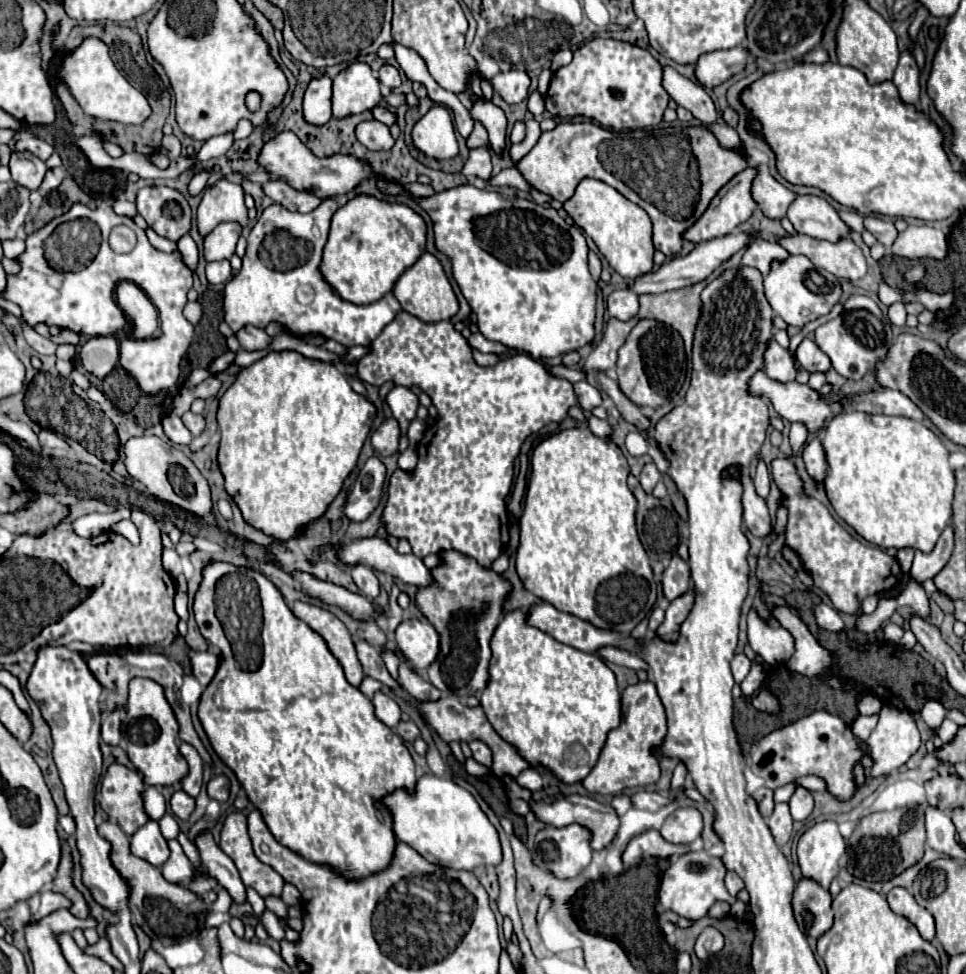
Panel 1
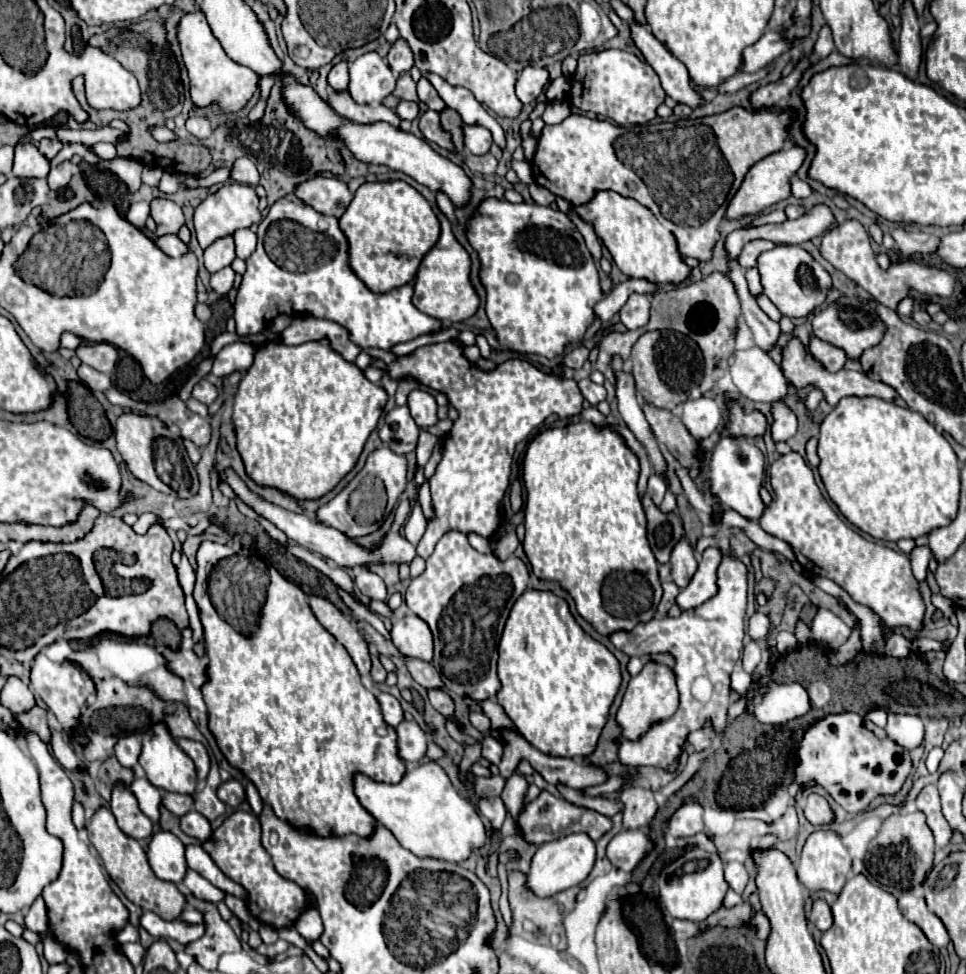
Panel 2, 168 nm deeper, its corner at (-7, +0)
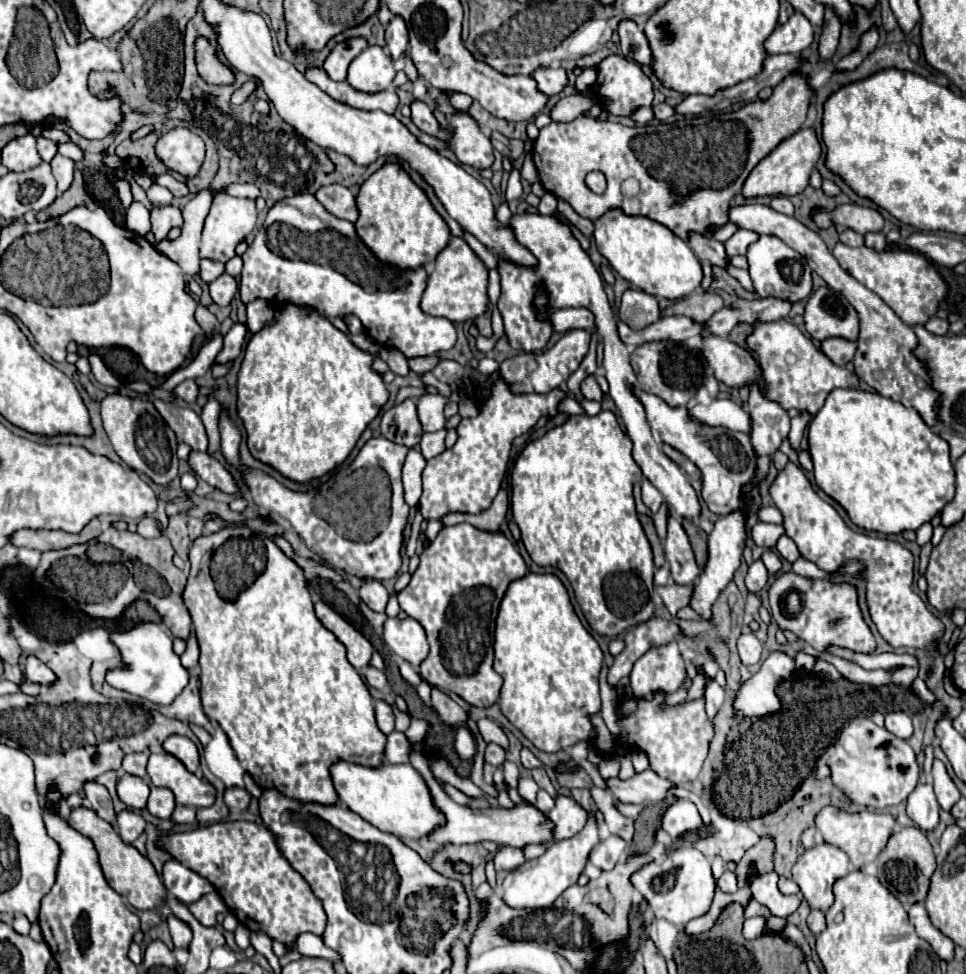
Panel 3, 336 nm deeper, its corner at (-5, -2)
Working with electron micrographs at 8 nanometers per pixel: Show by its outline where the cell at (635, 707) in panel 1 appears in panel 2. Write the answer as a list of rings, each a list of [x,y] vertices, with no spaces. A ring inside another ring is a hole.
[[[646,661],[642,671],[630,679],[628,689],[624,693],[622,705],[618,709],[618,723],[622,727],[622,737],[624,739],[638,739],[642,733],[646,733],[650,729],[652,723],[658,723],[662,719],[668,719],[670,715],[674,715],[674,711],[678,709],[678,689],[676,689],[676,679],[674,679],[674,671],[666,665],[654,663],[654,661]]]

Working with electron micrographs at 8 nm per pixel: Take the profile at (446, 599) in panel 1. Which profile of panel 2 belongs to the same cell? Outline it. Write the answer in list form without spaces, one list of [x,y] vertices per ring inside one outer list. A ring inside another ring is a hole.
[[[446,531],[446,535],[442,535],[442,539],[438,541],[434,553],[426,559],[426,571],[410,581],[404,595],[406,607],[428,623],[434,635],[432,665],[440,673],[440,679],[450,693],[474,701],[486,701],[496,697],[496,693],[500,691],[500,681],[496,675],[498,641],[514,601],[528,589],[528,577],[530,573],[526,563],[516,555],[500,561],[494,553],[478,553],[468,543],[466,535],[462,535],[462,531]]]

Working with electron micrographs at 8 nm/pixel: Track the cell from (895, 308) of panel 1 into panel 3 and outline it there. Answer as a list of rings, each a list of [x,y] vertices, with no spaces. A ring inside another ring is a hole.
[[[930,317],[930,319],[924,323],[924,327],[926,327],[930,333],[934,333],[934,335],[946,335],[946,331],[948,331],[948,321],[938,319],[938,317]]]

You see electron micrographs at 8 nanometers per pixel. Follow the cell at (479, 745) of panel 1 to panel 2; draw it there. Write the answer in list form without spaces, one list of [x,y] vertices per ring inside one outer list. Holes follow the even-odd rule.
[[[484,737],[484,741],[482,741],[482,757],[484,759],[498,765],[500,759],[502,759],[502,753],[504,753],[504,749],[494,737]]]

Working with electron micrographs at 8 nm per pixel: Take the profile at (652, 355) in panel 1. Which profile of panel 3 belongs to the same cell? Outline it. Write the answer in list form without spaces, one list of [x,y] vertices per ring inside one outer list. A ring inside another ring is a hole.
[[[672,339],[648,341],[638,345],[636,351],[630,355],[630,361],[638,377],[638,387],[644,393],[658,395],[670,407],[686,405],[704,383],[704,355],[700,353],[700,349],[690,349],[688,345],[676,343]]]

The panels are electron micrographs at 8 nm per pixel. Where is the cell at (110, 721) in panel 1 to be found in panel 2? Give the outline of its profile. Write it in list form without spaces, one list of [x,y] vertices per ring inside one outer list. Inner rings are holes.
[[[128,735],[128,737],[120,737],[116,747],[114,747],[114,755],[120,761],[122,767],[134,769],[138,765],[138,755],[142,751],[142,743],[138,739],[138,735]]]

